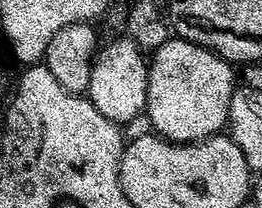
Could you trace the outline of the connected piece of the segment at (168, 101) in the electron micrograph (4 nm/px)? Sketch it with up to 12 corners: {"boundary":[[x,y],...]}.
{"boundary":[[172,38],[149,57],[146,113],[165,140],[219,135],[231,64]]}

